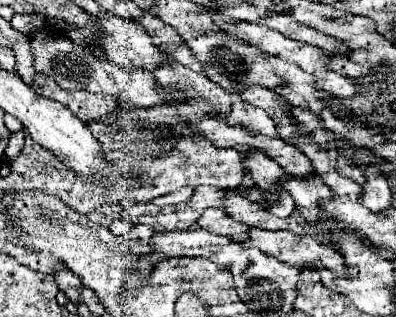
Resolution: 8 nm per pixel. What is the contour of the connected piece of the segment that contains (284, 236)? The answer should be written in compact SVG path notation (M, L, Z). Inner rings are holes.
M251 227L249 237L243 243L255 245L257 249L261 249L267 255L281 257L281 261L287 265L305 267L305 265L321 263L335 273L345 273L343 257L333 247L319 243L311 235L299 237L299 235L293 235L291 231L273 233L273 231L263 231L263 229Z

